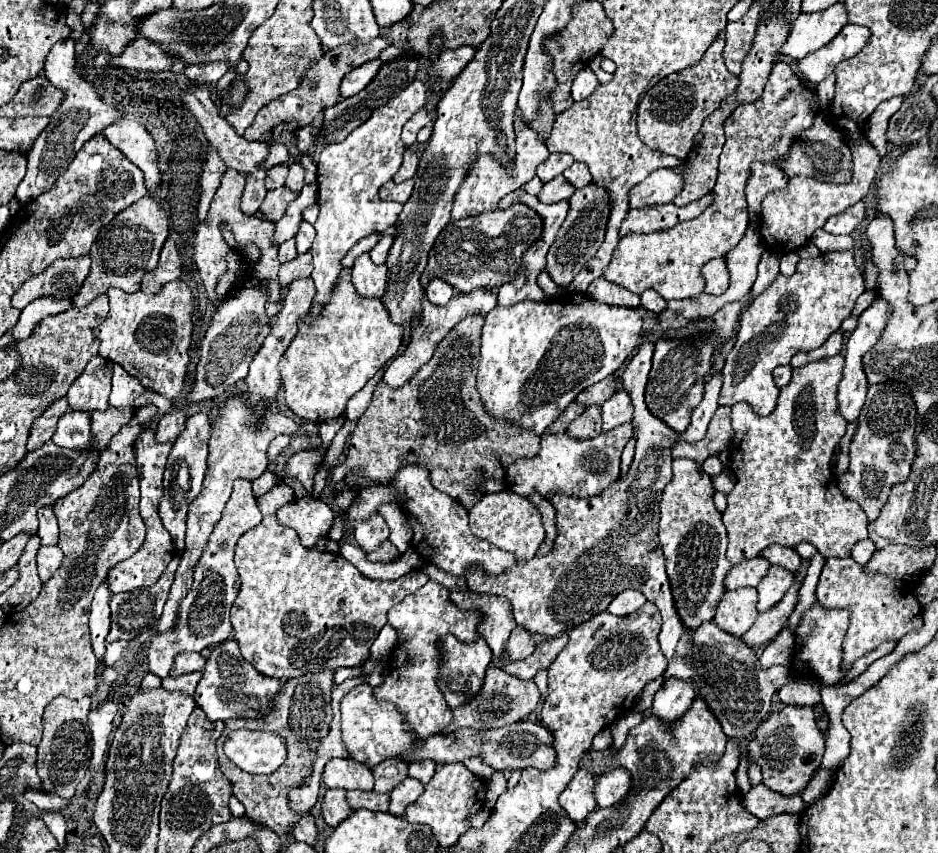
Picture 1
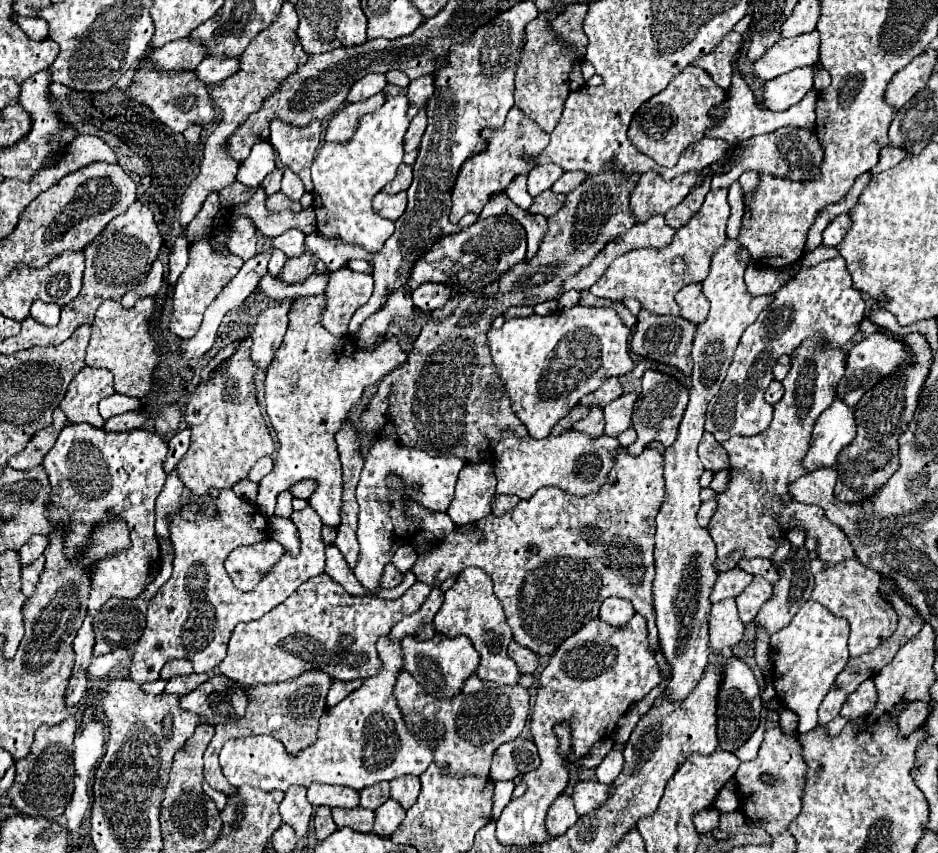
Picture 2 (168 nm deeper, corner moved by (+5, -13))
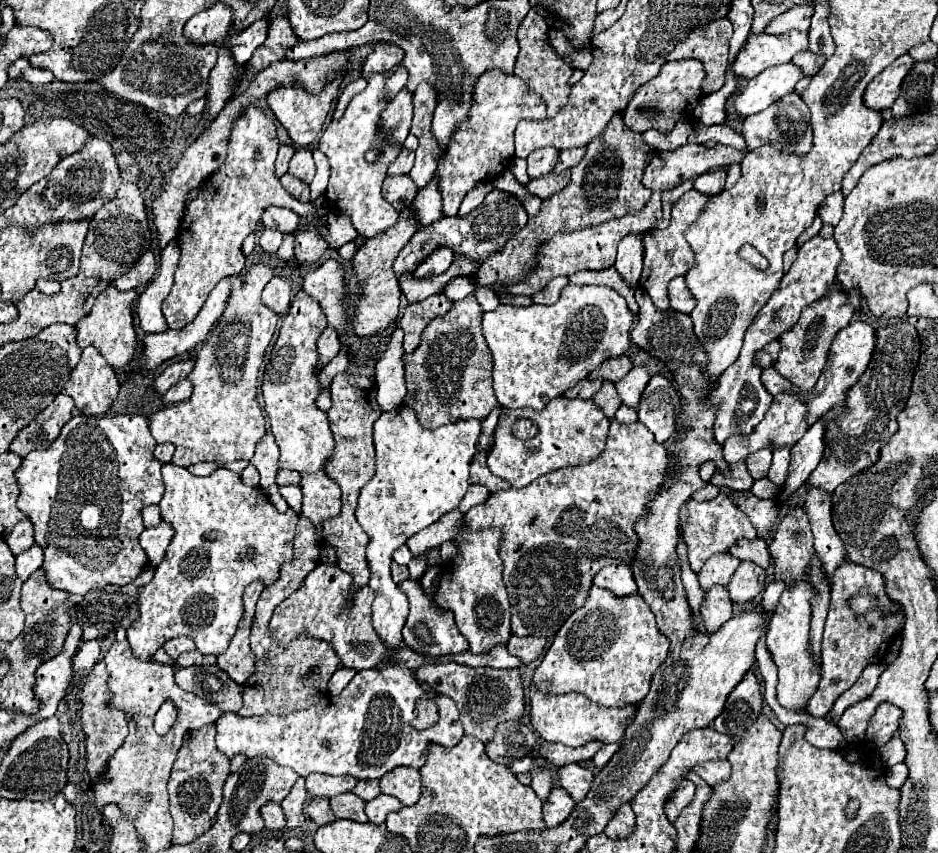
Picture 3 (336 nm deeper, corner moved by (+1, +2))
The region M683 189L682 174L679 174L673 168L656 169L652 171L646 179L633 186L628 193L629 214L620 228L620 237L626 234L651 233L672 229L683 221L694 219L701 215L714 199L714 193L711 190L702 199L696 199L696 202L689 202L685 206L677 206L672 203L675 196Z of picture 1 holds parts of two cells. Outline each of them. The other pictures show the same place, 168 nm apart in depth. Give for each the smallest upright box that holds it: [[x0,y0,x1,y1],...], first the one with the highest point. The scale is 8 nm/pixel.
[[628,168,683,208],[620,190,714,237]]

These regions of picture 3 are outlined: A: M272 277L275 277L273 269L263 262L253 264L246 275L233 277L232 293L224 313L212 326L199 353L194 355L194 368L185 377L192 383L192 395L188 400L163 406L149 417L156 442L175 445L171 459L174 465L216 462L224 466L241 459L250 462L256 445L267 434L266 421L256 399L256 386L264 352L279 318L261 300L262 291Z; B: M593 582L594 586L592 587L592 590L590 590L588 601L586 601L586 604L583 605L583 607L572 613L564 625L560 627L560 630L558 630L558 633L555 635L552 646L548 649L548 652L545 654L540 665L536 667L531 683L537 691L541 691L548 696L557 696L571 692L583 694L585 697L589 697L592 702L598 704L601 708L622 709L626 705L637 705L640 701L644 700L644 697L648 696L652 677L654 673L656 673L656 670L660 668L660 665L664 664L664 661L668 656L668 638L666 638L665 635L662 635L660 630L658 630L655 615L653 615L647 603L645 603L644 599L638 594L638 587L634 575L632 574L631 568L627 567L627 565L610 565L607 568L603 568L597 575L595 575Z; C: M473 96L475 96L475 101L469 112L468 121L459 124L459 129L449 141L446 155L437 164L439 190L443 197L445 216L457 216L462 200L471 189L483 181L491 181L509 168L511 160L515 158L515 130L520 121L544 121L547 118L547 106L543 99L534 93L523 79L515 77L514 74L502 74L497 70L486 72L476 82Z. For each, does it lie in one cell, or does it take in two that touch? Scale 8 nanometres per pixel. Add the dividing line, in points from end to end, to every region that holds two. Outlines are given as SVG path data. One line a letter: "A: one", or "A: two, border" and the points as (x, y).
A: one
B: two, border (594, 586), (600, 586), (618, 596), (627, 596), (637, 592)
C: one

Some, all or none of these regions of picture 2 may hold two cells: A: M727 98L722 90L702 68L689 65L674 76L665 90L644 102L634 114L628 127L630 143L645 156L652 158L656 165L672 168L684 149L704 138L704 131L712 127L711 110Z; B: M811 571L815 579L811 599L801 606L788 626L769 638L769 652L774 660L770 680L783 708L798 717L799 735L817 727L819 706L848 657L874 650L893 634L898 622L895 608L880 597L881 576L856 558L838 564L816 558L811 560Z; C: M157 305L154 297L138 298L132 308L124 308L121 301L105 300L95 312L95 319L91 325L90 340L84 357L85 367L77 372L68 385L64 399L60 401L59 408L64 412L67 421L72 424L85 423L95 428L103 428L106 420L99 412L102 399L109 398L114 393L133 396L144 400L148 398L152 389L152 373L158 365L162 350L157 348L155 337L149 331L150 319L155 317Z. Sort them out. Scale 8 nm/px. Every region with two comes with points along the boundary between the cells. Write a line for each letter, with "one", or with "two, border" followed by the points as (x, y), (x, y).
A: one
B: two, border (810, 599), (818, 601), (848, 623), (848, 641), (846, 644), (849, 655)
C: two, border (85, 366), (104, 367), (111, 374), (112, 386), (115, 392)

